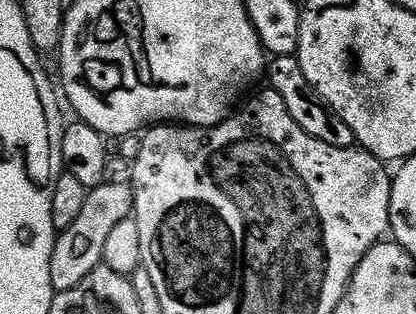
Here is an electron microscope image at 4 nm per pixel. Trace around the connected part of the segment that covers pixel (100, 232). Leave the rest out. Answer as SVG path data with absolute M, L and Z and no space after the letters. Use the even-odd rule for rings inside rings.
M105 181L99 183L97 187L88 188L86 202L82 204L82 210L79 211L78 217L70 221L70 225L64 231L57 234L52 252L50 253L50 285L53 292L65 291L90 269L101 266L102 263L102 245L106 245L106 236L110 234L110 229L118 225L118 221L129 218L132 215L132 188L127 182L111 183Z

